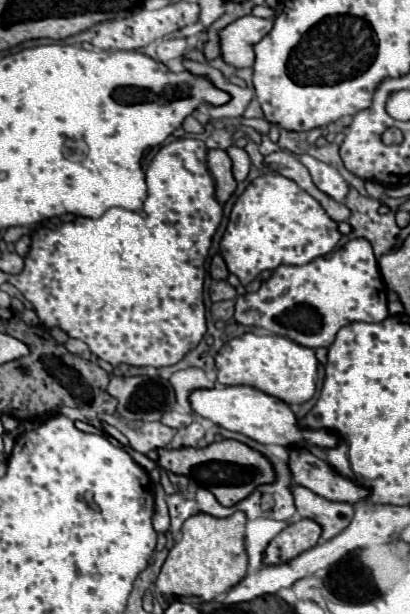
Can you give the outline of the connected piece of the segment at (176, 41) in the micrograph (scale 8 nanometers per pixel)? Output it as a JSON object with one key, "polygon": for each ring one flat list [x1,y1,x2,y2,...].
{"polygon":[[169,38,169,40,161,40,157,44,157,58,161,62,169,62,175,58,181,58,187,50,187,40,185,38]]}

